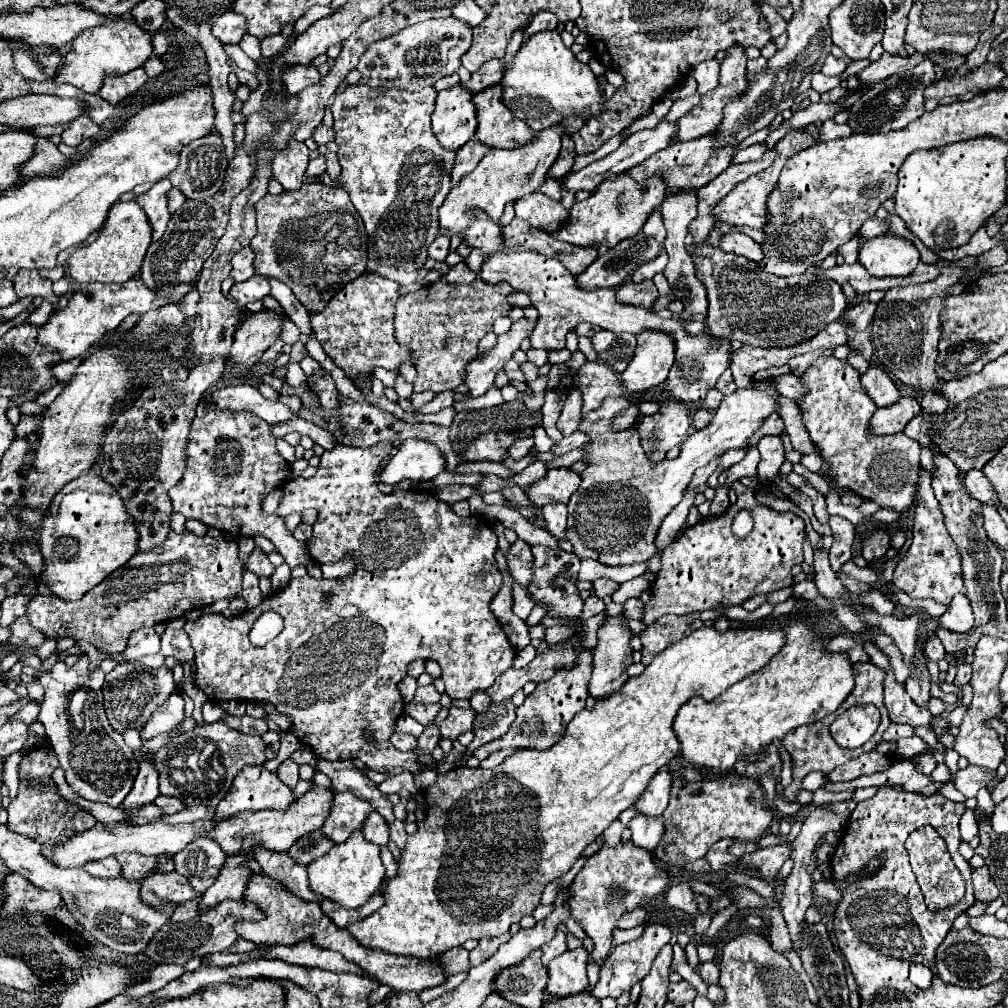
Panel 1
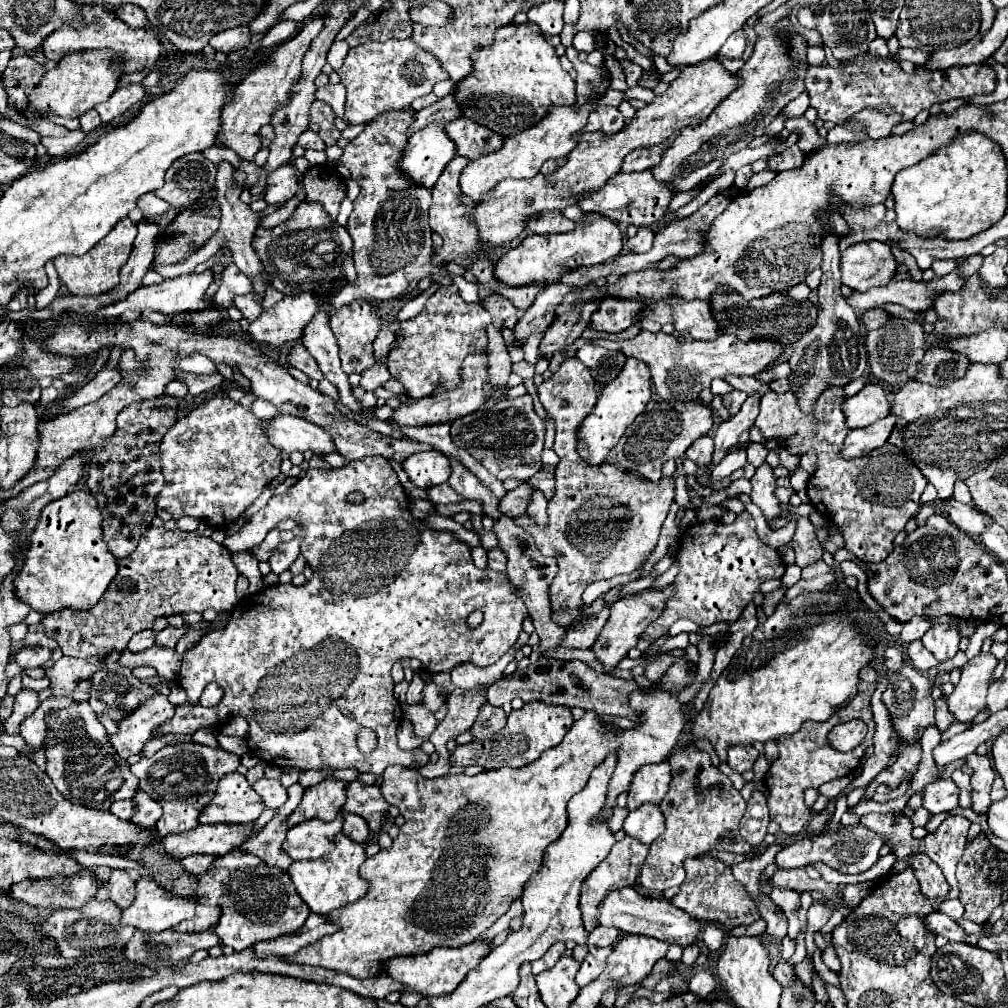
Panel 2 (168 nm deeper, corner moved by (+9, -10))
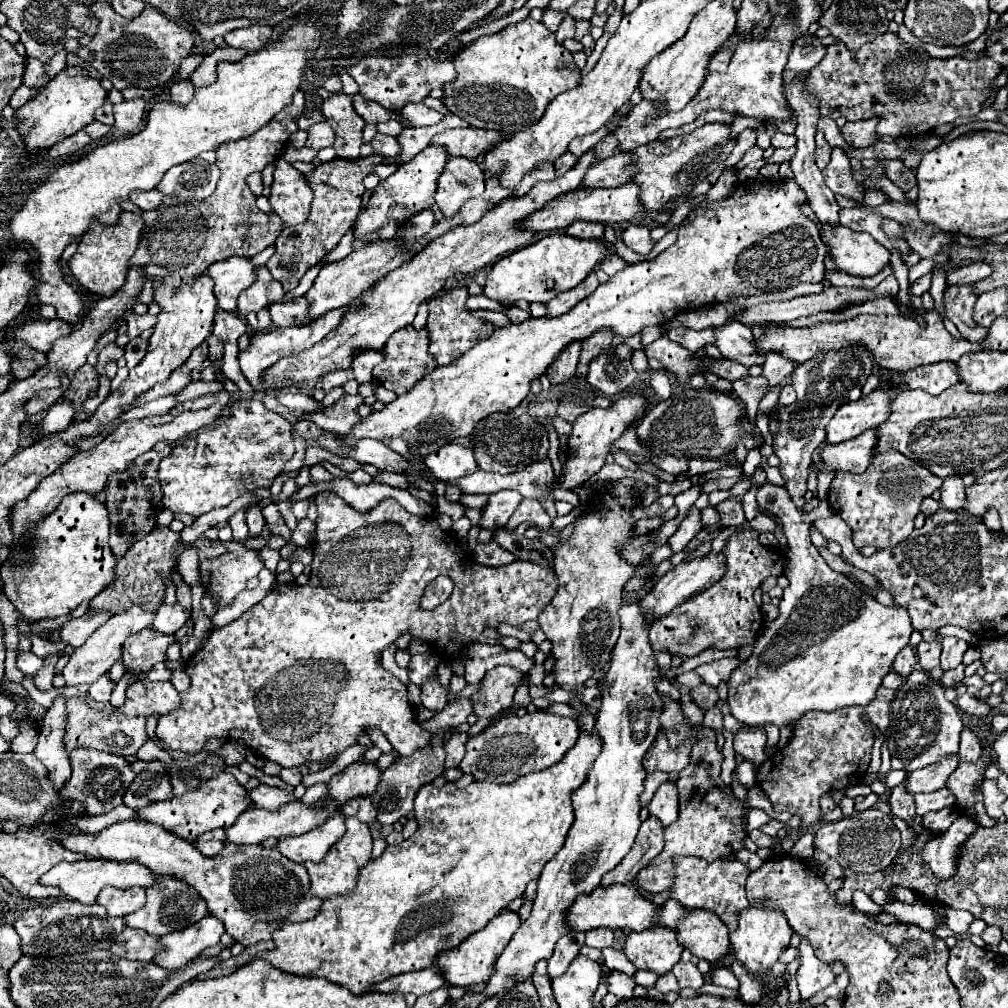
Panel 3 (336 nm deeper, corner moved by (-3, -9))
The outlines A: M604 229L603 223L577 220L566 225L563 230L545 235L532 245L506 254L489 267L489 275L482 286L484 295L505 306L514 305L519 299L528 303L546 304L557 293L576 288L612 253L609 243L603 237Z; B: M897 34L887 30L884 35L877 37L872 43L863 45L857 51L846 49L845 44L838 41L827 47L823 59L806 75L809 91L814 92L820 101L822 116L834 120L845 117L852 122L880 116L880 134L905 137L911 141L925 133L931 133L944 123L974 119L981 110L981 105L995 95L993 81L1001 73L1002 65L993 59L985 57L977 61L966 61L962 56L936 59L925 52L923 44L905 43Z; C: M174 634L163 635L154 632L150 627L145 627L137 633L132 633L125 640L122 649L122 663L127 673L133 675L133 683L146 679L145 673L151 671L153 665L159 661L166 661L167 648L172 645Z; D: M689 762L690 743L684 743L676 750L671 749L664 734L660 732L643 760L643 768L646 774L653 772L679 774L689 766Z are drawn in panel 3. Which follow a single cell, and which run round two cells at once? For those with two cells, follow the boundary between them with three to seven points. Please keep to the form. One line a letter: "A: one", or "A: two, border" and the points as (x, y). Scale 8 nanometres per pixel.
A: two, border (561, 231), (579, 238), (603, 238)
B: one
C: one
D: one

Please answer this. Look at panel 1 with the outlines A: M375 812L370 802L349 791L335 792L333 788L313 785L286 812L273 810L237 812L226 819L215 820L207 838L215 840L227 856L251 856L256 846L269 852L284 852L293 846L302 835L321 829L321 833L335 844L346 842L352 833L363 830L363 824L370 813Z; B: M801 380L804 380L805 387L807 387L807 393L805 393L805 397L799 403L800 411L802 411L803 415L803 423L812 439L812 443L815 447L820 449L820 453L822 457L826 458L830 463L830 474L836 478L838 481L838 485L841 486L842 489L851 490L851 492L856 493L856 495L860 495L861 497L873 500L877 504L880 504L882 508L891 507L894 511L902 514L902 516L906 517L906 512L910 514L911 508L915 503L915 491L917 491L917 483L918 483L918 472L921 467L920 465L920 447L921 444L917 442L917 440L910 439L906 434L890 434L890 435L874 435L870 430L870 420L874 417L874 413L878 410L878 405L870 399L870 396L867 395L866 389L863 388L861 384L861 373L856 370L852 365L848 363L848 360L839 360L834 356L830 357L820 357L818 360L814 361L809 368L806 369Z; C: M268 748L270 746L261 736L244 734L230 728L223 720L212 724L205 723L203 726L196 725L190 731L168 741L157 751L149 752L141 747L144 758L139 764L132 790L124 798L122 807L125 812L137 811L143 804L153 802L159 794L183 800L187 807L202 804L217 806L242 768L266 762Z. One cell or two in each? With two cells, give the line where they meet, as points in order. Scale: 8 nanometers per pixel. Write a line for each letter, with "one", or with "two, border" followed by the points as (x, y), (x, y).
A: two, border (335, 792), (332, 795), (329, 814), (320, 826), (321, 828)
B: one
C: two, border (144, 758), (146, 756), (153, 758), (157, 769), (158, 791), (160, 793)

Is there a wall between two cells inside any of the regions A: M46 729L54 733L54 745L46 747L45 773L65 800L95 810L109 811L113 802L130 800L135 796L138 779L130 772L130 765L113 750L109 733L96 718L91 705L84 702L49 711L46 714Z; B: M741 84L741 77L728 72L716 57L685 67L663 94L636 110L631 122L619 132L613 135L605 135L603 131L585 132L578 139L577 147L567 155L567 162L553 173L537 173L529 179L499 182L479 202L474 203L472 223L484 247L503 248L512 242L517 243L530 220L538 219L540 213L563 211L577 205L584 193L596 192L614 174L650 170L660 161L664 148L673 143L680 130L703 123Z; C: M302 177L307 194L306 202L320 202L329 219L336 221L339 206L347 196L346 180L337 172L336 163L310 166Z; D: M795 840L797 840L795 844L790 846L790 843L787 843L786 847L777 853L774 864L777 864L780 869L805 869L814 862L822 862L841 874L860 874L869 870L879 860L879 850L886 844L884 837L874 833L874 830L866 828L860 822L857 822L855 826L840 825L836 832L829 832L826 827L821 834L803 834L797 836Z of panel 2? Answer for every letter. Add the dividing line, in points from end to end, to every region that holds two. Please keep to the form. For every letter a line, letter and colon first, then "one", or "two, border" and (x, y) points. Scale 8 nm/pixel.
A: one
B: two, border (679, 131), (677, 130), (661, 143), (633, 149), (620, 163), (620, 172)
C: one
D: one

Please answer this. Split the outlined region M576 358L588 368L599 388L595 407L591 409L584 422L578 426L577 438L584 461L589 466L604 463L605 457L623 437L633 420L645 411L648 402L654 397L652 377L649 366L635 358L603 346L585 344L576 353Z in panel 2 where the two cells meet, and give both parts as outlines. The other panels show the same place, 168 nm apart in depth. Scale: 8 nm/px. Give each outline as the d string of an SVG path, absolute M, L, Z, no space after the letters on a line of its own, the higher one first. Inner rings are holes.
M589 343L579 348L576 358L588 368L599 389L613 382L627 361L622 351L615 352L615 350L607 350L603 346Z
M628 358L621 372L613 382L600 388L595 407L591 409L584 422L578 426L577 438L584 461L589 466L604 463L605 457L623 437L633 420L645 411L648 402L654 397L652 377L649 366L635 358Z

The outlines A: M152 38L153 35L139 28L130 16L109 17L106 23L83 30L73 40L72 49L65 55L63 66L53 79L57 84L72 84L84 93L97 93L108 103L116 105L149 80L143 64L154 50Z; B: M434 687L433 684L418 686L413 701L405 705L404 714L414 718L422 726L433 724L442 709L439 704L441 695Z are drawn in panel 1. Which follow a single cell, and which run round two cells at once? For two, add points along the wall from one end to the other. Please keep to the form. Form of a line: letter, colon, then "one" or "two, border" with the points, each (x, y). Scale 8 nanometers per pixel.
A: two, border (142, 67), (135, 67), (121, 74), (108, 74), (102, 80), (97, 93)
B: two, border (413, 702), (423, 704), (438, 703)

